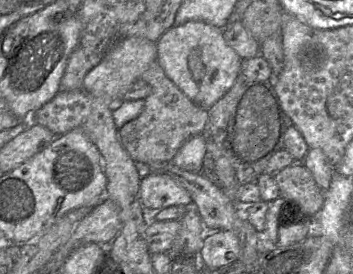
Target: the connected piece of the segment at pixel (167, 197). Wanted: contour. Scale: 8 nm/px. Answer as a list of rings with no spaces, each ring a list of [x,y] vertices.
[[[150,173],[142,177],[140,202],[143,208],[153,211],[192,202],[188,191],[165,173]]]

